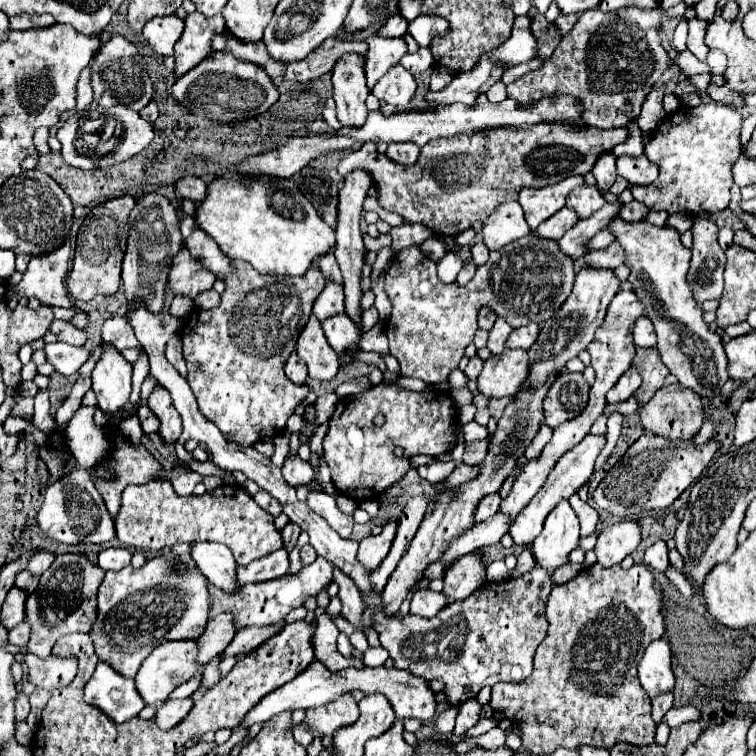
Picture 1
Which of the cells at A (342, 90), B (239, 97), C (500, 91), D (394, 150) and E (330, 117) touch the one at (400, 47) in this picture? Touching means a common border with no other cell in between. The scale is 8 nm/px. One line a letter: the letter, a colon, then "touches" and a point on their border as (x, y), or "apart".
A: touches (364, 73)
B: apart
C: apart
D: apart
E: apart

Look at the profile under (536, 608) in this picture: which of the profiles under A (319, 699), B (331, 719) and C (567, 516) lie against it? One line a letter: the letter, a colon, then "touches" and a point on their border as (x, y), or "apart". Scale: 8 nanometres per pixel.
A: touches (411, 673)
B: apart
C: touches (545, 568)

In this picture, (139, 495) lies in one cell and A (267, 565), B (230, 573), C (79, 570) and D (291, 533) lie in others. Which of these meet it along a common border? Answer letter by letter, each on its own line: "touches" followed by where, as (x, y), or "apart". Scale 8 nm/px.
A: touches (261, 557)
B: touches (221, 544)
C: apart
D: touches (282, 538)

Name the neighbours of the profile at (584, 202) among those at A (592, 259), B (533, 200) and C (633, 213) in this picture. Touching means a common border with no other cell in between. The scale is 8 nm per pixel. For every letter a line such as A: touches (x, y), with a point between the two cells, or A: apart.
A: apart
B: touches (571, 191)
C: apart

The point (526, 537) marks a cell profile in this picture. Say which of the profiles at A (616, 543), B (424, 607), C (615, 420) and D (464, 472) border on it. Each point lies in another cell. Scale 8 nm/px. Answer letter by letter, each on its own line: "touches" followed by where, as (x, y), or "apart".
A: apart
B: apart
C: touches (599, 453)
D: apart

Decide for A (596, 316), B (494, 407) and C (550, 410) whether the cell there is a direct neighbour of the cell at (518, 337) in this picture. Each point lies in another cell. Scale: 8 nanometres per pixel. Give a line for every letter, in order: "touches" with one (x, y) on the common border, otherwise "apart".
A: touches (536, 338)
B: apart
C: apart

